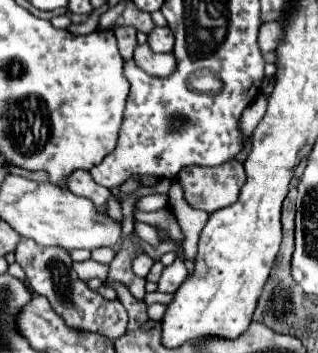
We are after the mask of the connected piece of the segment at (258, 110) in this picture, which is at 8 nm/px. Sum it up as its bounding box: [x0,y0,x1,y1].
[241,95,267,137]

